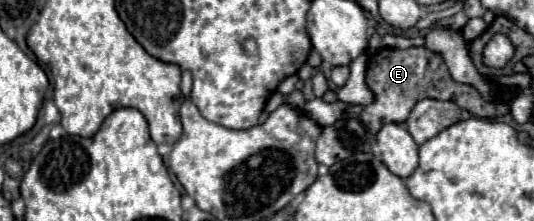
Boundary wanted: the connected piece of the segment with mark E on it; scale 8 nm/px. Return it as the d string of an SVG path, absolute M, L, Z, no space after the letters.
M410 47L410 49L380 49L370 57L368 69L366 69L366 85L374 93L374 103L366 105L360 119L366 125L366 129L376 135L382 125L386 123L402 123L408 119L412 107L424 99L424 97L434 97L434 99L452 99L458 103L462 109L470 111L476 117L484 119L494 119L498 115L508 113L508 103L498 103L498 101L484 101L480 93L470 87L470 85L460 85L450 79L448 69L442 57L438 53L428 51L426 47Z

